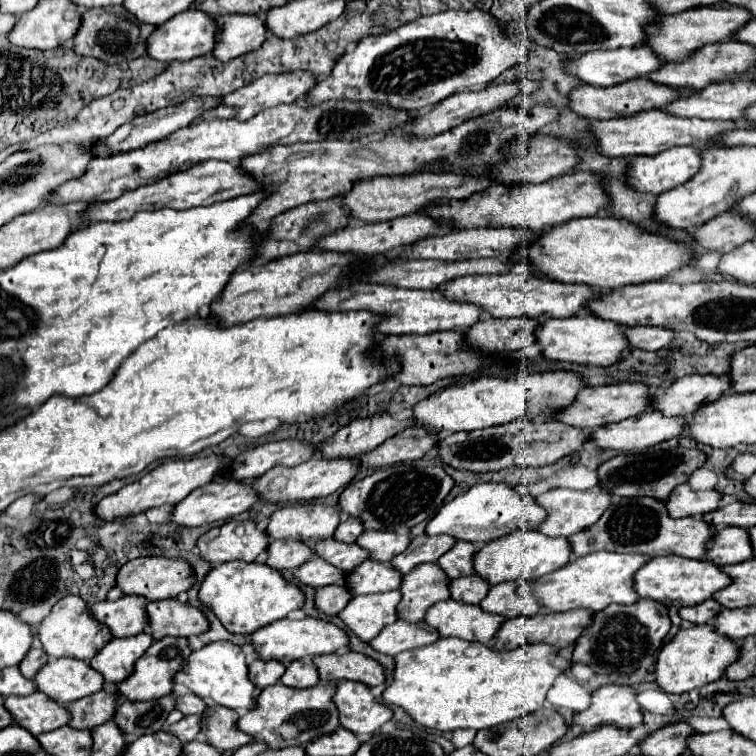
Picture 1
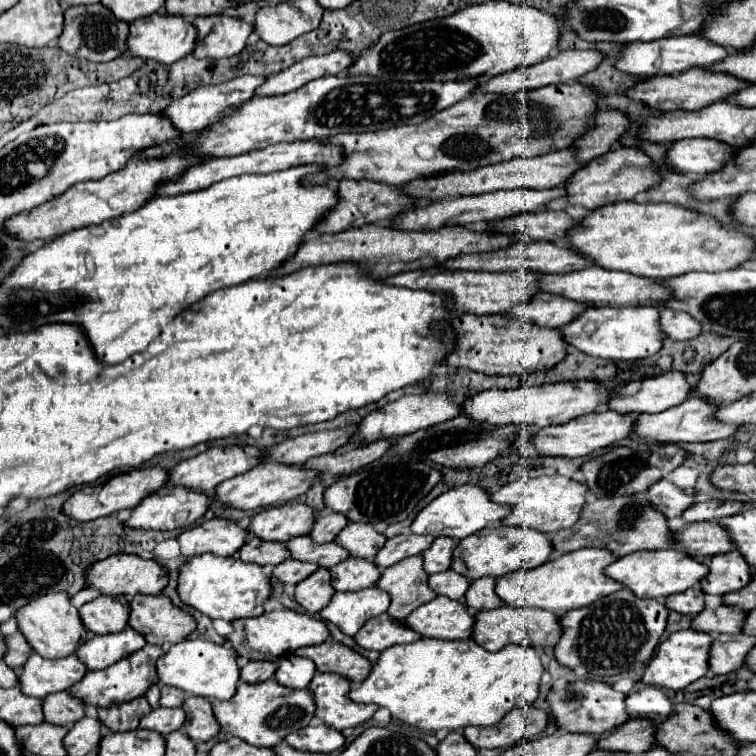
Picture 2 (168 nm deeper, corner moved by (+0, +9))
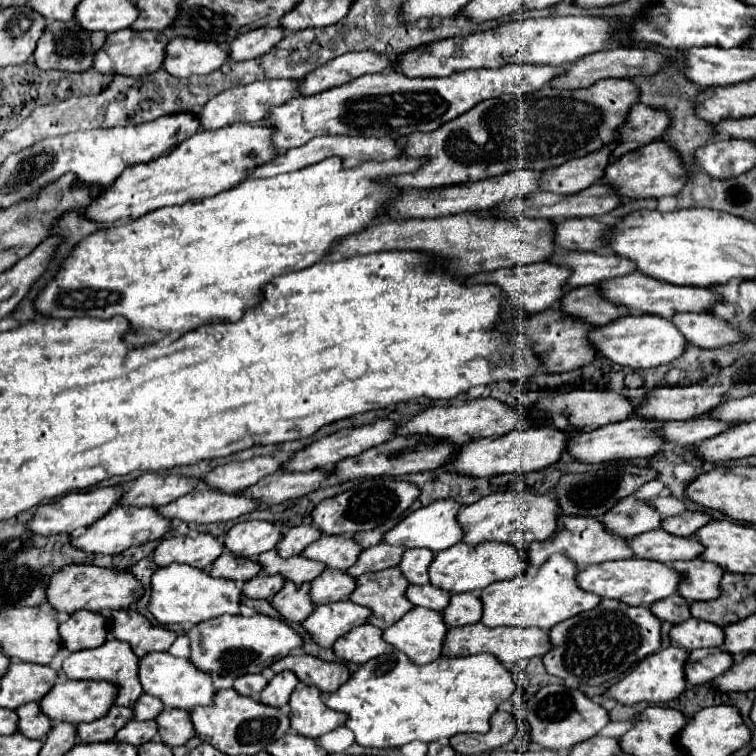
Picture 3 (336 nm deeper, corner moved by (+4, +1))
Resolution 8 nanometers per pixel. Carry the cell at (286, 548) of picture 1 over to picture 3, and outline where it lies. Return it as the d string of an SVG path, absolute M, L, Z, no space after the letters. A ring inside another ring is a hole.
M223 553L211 569L213 577L225 577L233 581L249 581L251 577L259 575L259 561L255 559L243 559L243 557L231 557L231 553Z

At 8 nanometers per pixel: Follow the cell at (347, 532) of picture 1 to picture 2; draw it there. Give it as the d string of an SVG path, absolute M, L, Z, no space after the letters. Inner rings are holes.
M321 511L313 521L309 537L313 543L329 543L335 539L335 533L343 529L343 525L347 525L347 517L339 517L339 513L331 511Z

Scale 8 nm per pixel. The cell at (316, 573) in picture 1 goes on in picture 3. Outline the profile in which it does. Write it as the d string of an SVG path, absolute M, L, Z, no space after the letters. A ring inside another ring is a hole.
M261 573L245 581L243 595L251 599L271 599L275 593L279 593L279 589L283 589L283 585L285 585L283 577L263 577Z

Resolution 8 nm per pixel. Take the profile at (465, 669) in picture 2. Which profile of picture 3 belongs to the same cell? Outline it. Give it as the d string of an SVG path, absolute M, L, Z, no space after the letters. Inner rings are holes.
M391 651L375 657L359 667L351 679L331 693L325 701L329 709L349 715L347 727L355 733L355 741L365 747L401 747L411 741L439 741L457 733L487 733L489 719L495 713L495 695L509 699L517 691L511 669L491 655L467 655L467 657L439 657L427 665L415 665L405 653Z

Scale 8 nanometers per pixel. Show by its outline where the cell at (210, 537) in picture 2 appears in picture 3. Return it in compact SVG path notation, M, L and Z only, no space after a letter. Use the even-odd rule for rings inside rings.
M197 533L193 537L187 535L163 539L153 551L153 561L159 567L171 563L187 563L207 571L215 563L215 557L219 557L223 551L223 541L219 541L211 533Z

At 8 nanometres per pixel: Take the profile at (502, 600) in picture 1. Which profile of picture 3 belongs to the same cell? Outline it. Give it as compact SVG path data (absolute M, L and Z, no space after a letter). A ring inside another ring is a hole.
M475 593L451 595L449 607L443 611L443 619L449 627L479 623L483 617L483 605Z

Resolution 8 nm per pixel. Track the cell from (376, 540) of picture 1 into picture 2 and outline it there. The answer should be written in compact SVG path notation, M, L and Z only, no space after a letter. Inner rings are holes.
M347 523L345 529L341 529L341 533L333 539L333 543L347 549L351 557L359 557L367 561L375 557L375 553L383 547L383 541L385 537L381 533L377 533L371 525L363 525L363 523Z

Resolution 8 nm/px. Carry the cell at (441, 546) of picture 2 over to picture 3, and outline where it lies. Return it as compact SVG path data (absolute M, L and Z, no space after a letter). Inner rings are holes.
M407 549L399 567L401 567L403 575L409 579L409 583L425 585L425 583L429 583L427 569L433 559L435 559L435 555L429 549Z

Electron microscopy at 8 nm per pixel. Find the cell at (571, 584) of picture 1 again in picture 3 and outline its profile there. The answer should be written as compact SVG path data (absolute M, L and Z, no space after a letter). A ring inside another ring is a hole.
M553 555L551 561L543 563L543 567L539 567L537 571L525 571L515 579L491 583L481 593L483 601L481 623L485 623L487 627L513 625L513 627L539 627L543 631L549 631L553 625L569 617L595 609L595 605L599 605L601 599L593 593L579 589L577 573L579 567L567 561L567 557Z

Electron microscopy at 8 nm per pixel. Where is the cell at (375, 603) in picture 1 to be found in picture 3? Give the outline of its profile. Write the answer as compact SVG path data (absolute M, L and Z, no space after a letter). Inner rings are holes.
M339 601L331 605L319 605L311 617L303 621L303 627L313 635L321 647L331 647L339 637L347 635L353 627L365 625L371 617L371 609L353 601Z

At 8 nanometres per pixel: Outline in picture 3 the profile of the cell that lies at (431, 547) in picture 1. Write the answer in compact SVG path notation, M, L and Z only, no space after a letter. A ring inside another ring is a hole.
M375 545L375 547L369 547L361 553L359 561L347 569L347 573L359 577L363 573L375 573L375 571L383 571L383 569L389 569L389 567L395 567L399 565L399 557L403 557L407 549L395 549L395 545Z

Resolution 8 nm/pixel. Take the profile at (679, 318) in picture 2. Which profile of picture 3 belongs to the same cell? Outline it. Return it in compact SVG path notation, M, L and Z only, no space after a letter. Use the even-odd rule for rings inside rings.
M677 313L671 323L683 333L687 343L703 349L715 349L725 343L737 343L745 335L729 329L723 319L717 319L709 313Z

